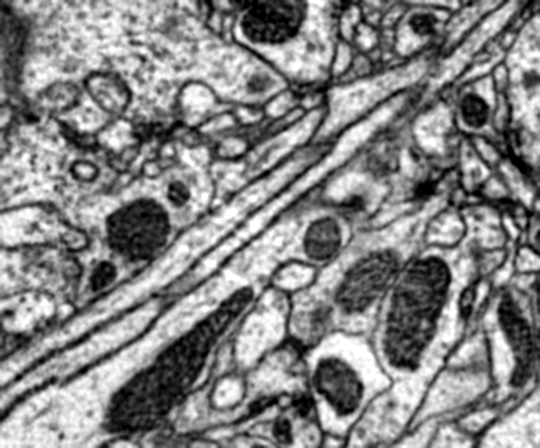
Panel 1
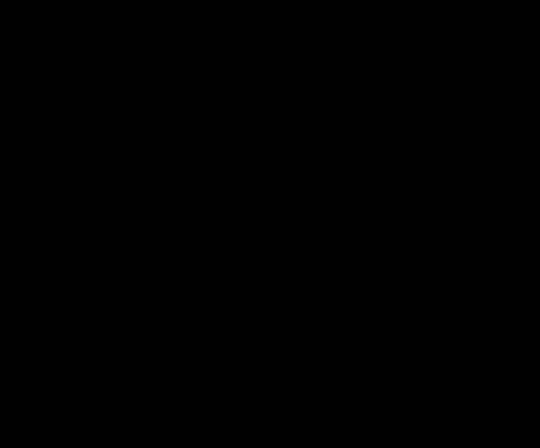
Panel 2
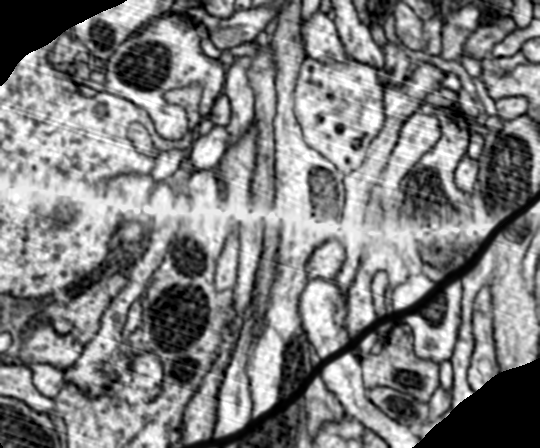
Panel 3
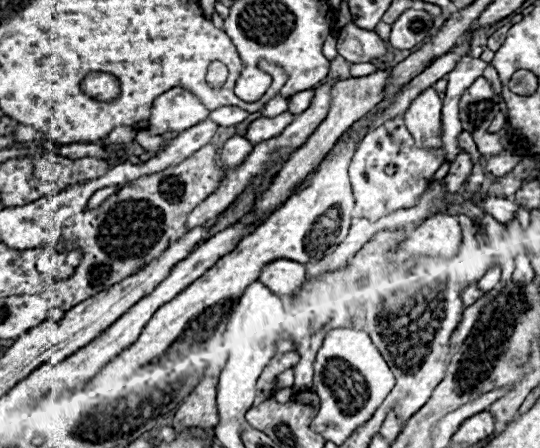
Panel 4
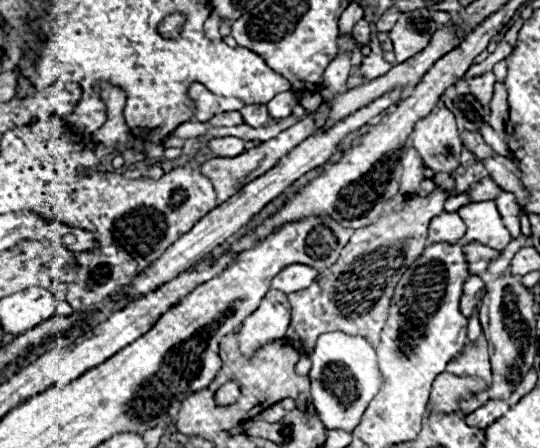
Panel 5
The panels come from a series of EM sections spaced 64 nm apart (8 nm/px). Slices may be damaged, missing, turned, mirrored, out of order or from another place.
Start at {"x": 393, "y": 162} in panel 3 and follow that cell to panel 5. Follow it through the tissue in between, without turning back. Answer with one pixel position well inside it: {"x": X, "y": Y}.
{"x": 447, "y": 227}

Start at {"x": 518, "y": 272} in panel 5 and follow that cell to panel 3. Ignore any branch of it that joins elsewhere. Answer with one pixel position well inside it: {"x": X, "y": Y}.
{"x": 512, "y": 108}

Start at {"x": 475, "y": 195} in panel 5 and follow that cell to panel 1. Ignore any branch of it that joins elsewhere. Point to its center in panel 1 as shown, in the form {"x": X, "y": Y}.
{"x": 494, "y": 190}

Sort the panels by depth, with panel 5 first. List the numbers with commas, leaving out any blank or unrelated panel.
5, 1, 4, 3

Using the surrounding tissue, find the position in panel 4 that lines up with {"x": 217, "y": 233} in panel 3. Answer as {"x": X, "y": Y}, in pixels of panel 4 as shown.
{"x": 210, "y": 188}

